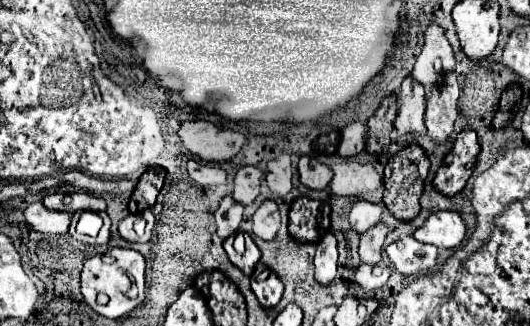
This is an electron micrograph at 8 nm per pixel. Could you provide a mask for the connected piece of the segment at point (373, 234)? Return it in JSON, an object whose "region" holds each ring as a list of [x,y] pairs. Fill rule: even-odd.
{"region":[[[380,222],[374,228],[370,228],[368,232],[364,232],[364,236],[360,236],[360,260],[364,264],[378,264],[382,260],[382,246],[384,246],[384,238],[386,238],[386,226]]]}

